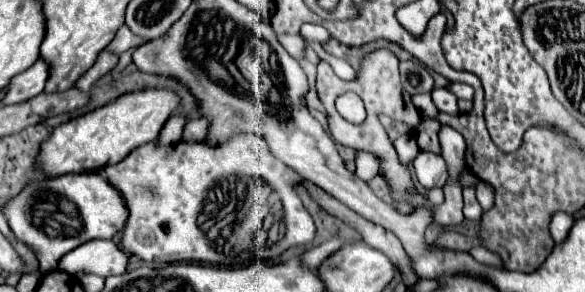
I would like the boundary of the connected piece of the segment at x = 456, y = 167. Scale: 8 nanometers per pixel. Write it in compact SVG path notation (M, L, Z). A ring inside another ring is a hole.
M445 126L441 128L439 132L439 138L441 138L441 150L443 150L443 158L447 160L449 164L449 172L453 172L453 176L457 176L457 172L461 172L465 166L463 166L463 154L465 154L465 140L463 136Z

